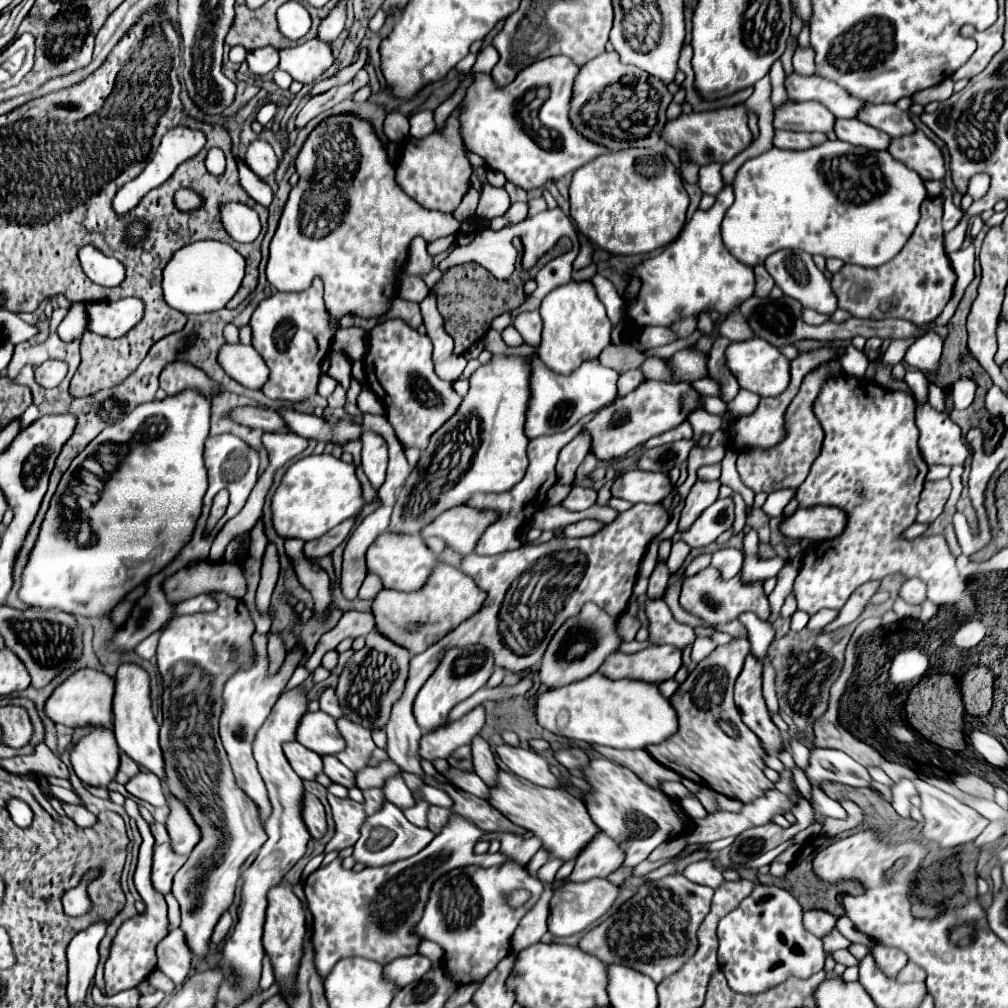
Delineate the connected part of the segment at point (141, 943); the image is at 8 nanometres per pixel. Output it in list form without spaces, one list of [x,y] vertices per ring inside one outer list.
[[[141,815],[135,817],[137,821],[137,827],[139,827],[139,833],[143,837],[143,843],[139,847],[139,861],[137,861],[137,867],[143,867],[143,869],[135,869],[133,881],[138,893],[143,895],[145,899],[145,913],[143,915],[137,915],[137,917],[131,917],[129,921],[125,921],[113,941],[113,947],[111,947],[111,955],[105,963],[105,991],[109,995],[113,993],[119,993],[123,989],[129,989],[129,987],[137,987],[139,983],[143,983],[147,979],[147,975],[155,969],[155,963],[157,963],[157,955],[155,955],[155,947],[157,943],[169,933],[169,919],[167,919],[167,903],[163,899],[163,895],[153,887],[151,881],[152,870],[152,858],[153,848],[155,845],[154,837],[151,837],[151,831],[147,829],[147,821],[143,821]]]

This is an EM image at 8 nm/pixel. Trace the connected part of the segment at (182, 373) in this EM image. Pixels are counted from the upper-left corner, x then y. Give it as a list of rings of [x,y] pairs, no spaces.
[[[177,361],[177,363],[167,365],[159,377],[159,383],[167,395],[177,395],[185,389],[197,389],[207,399],[213,399],[215,395],[219,395],[217,383],[211,381],[201,369],[197,369],[189,363]]]

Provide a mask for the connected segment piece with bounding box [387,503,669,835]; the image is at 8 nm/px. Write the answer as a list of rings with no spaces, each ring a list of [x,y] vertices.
[[[637,503],[631,509],[619,513],[615,521],[603,525],[601,531],[589,537],[581,537],[581,539],[555,537],[547,543],[521,545],[517,551],[495,555],[495,557],[481,557],[481,555],[471,553],[461,559],[461,571],[469,575],[477,583],[477,587],[487,593],[487,599],[483,601],[483,607],[473,617],[469,617],[457,629],[447,633],[447,637],[431,645],[427,651],[411,657],[407,689],[403,697],[393,705],[391,721],[387,725],[389,759],[401,771],[415,773],[423,777],[425,785],[439,787],[447,791],[447,795],[453,797],[451,809],[429,807],[427,827],[435,835],[439,833],[439,829],[447,825],[451,813],[467,817],[471,823],[475,823],[483,831],[507,831],[513,835],[527,833],[527,829],[513,825],[507,817],[503,817],[497,809],[493,809],[485,799],[479,799],[451,783],[441,783],[435,777],[425,775],[421,769],[419,739],[423,737],[423,731],[413,717],[413,699],[417,691],[423,687],[423,683],[429,679],[429,675],[435,671],[435,667],[439,665],[443,653],[451,647],[479,643],[491,649],[497,667],[519,673],[541,661],[547,649],[547,641],[551,641],[555,629],[559,629],[559,625],[563,625],[567,617],[579,613],[583,603],[593,601],[607,613],[621,615],[629,605],[633,585],[637,579],[639,561],[645,555],[651,539],[657,537],[665,529],[667,519],[669,519],[667,511],[661,503],[655,503],[655,505]]]

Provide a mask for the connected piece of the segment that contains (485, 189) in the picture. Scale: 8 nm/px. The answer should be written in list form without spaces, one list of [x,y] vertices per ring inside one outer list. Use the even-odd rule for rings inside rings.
[[[473,167],[473,173],[481,181],[481,195],[476,209],[476,214],[486,219],[503,215],[511,206],[508,193],[504,188],[492,187],[485,179],[485,167]]]

